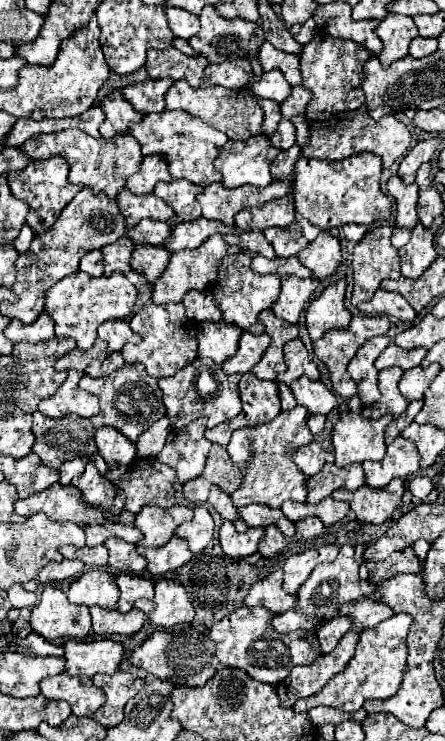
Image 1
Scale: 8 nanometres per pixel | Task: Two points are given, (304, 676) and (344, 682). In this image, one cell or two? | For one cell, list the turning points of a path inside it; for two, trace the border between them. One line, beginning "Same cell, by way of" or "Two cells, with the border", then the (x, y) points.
Two cells, with the border (293, 708), (293, 705), (299, 699), (320, 693), (320, 690), (323, 690), (323, 687), (333, 677), (342, 673), (353, 658), (357, 645)

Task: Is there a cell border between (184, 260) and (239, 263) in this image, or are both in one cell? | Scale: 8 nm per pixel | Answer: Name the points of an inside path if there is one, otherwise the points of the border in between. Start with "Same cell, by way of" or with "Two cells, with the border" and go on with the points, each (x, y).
Two cells, with the border (211, 289), (212, 286), (215, 286), (215, 283), (217, 282), (218, 270), (221, 266), (222, 260), (227, 255), (232, 255), (239, 251)

